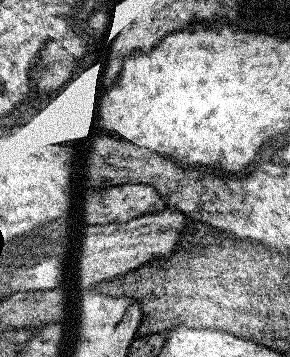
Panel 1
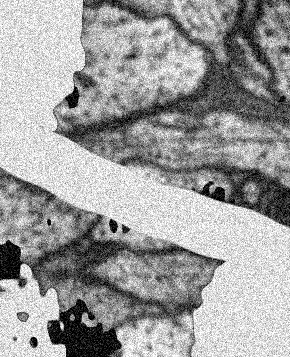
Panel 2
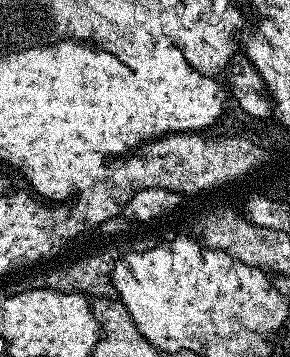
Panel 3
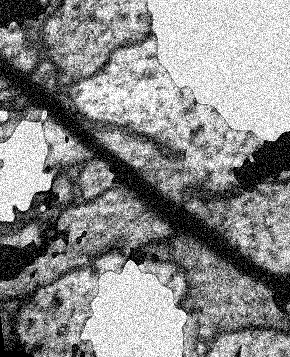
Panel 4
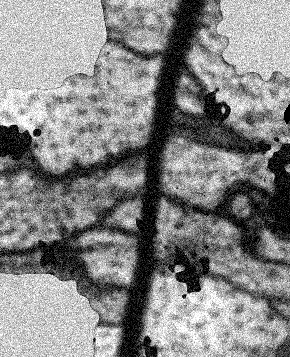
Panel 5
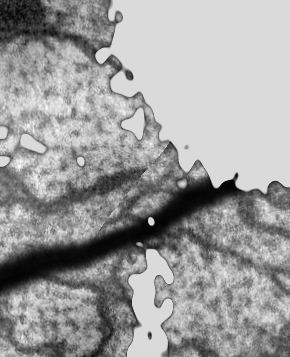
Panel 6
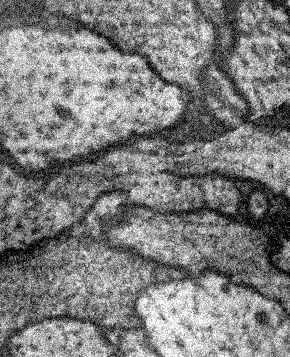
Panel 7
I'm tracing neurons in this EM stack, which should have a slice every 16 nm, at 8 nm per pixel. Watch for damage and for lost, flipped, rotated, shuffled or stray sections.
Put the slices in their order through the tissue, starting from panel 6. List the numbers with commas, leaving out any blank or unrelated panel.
6, 5, 3, 1, 4, 7, 2

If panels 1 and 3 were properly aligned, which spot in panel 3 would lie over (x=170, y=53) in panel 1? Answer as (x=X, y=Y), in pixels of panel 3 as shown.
(x=116, y=75)

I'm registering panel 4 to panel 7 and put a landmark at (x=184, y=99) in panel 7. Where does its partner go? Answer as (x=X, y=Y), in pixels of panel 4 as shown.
(x=75, y=93)

